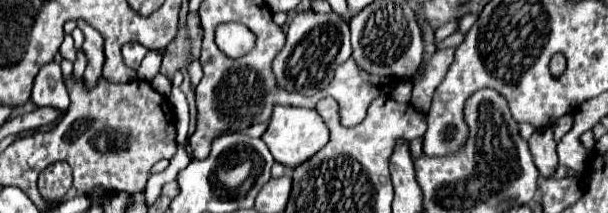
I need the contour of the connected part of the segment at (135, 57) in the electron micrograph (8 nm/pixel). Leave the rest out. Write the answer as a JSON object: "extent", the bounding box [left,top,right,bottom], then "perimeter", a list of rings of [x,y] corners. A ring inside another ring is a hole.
{"extent":[123,42,148,69],"perimeter":[[[137,42],[127,43],[127,45],[123,47],[123,61],[125,61],[127,67],[137,69],[139,63],[141,63],[141,59],[147,55],[148,51],[147,48]]]}

